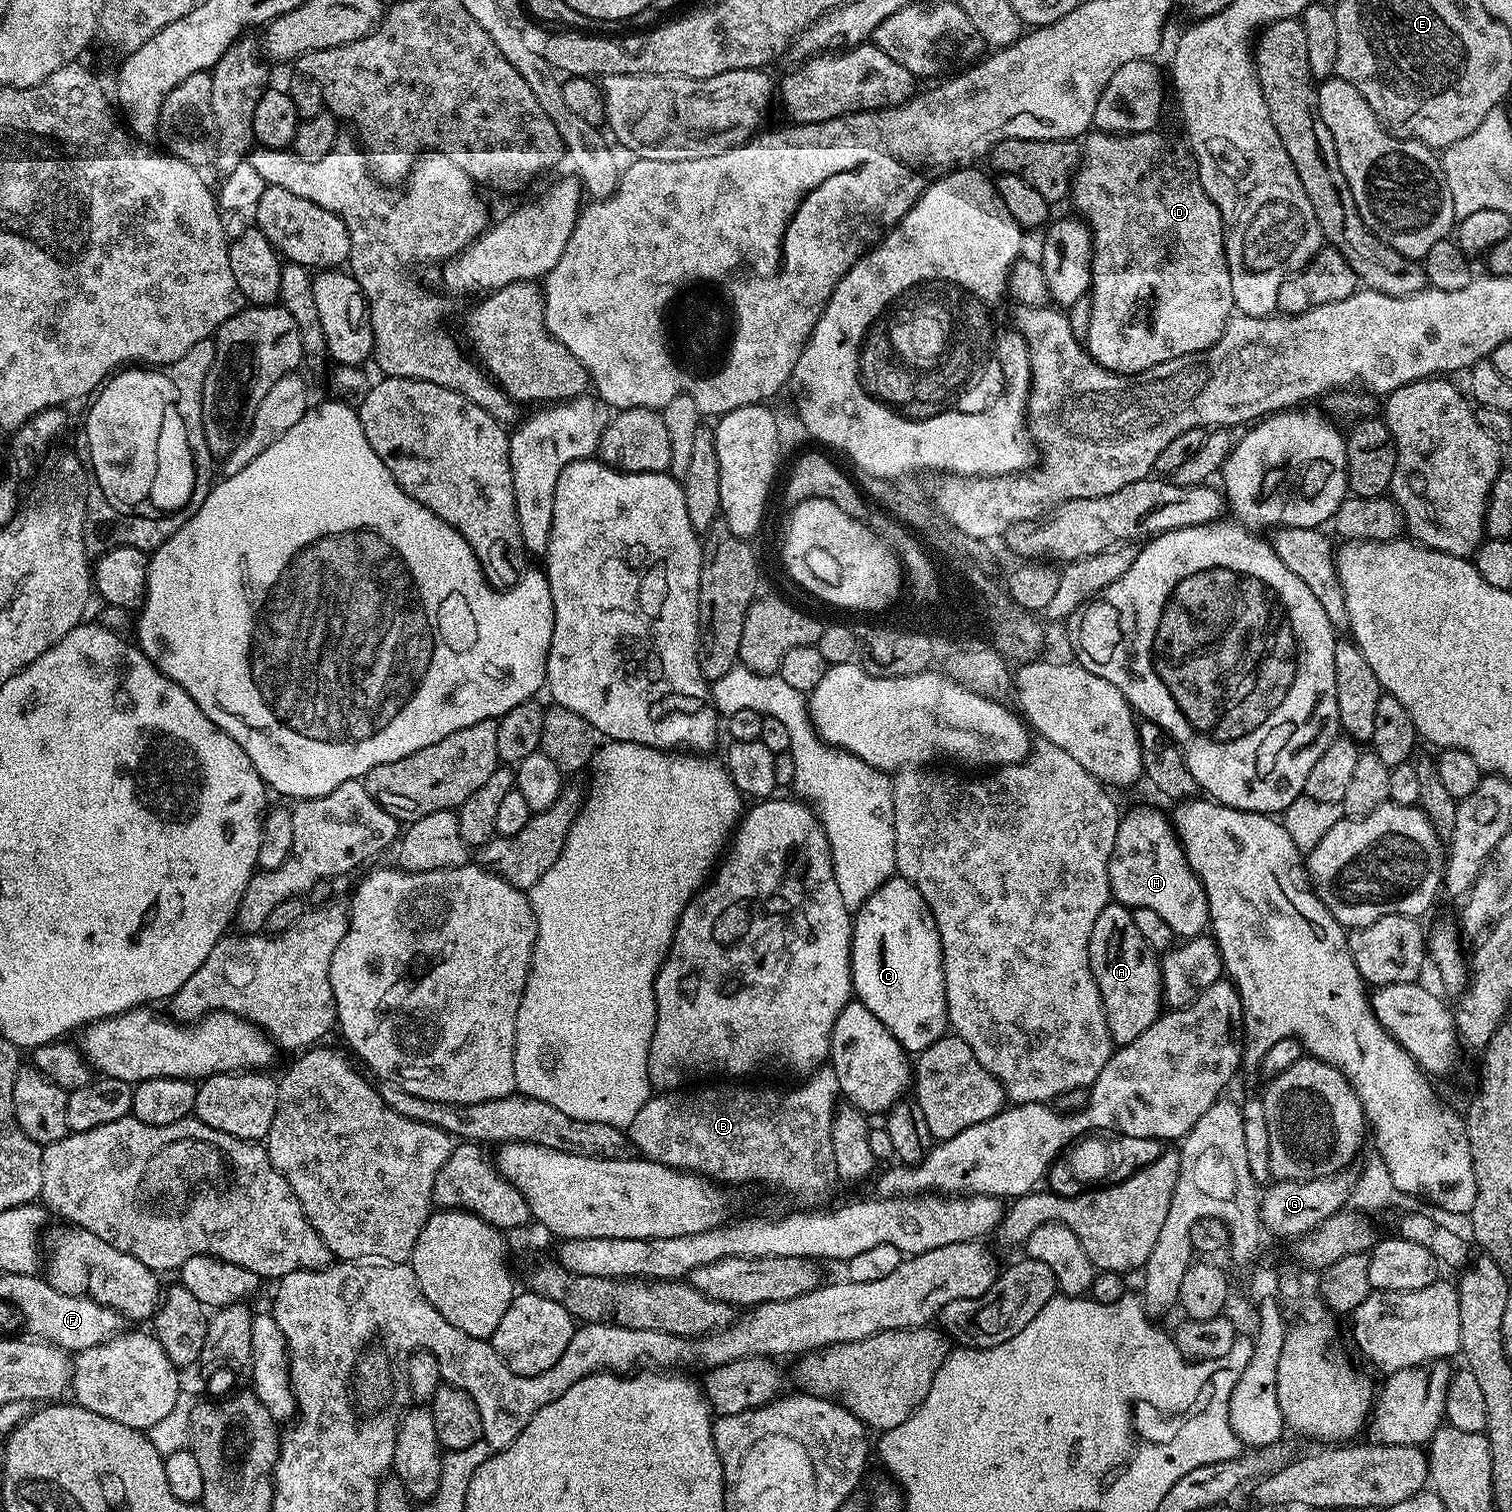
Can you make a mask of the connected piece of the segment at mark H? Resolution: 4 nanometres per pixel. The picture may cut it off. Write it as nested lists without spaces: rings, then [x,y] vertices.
[[[1132,812],[1129,816],[1125,815],[1118,826],[1118,834],[1114,838],[1114,854],[1110,858],[1110,866],[1108,869],[1110,870],[1112,900],[1115,901],[1115,903],[1122,904],[1129,910],[1133,908],[1149,908],[1150,910],[1155,910],[1156,913],[1158,913],[1162,919],[1169,924],[1170,930],[1174,930],[1174,934],[1177,938],[1191,938],[1199,936],[1209,927],[1208,895],[1202,886],[1202,882],[1199,878],[1197,878],[1196,872],[1190,866],[1190,862],[1186,858],[1183,848],[1180,846],[1180,840],[1175,834],[1174,825],[1167,815],[1163,816],[1160,812]]]

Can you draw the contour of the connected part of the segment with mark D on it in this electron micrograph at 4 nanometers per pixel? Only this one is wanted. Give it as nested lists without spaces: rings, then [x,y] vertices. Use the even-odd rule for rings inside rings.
[[[1096,130],[1082,144],[1082,159],[1076,170],[1076,178],[1072,181],[1070,200],[1076,203],[1077,210],[1081,212],[1077,213],[1087,224],[1088,229],[1092,231],[1092,287],[1090,289],[1092,314],[1086,337],[1086,347],[1088,353],[1103,368],[1111,372],[1139,374],[1162,362],[1177,360],[1180,356],[1189,356],[1195,352],[1204,352],[1207,348],[1215,346],[1218,338],[1222,338],[1228,321],[1234,315],[1230,270],[1224,253],[1224,223],[1218,214],[1218,206],[1214,206],[1214,202],[1208,197],[1206,190],[1202,190],[1202,182],[1191,151],[1183,143],[1181,144],[1175,144],[1170,137],[1163,136],[1160,130],[1127,134],[1113,134]]]

